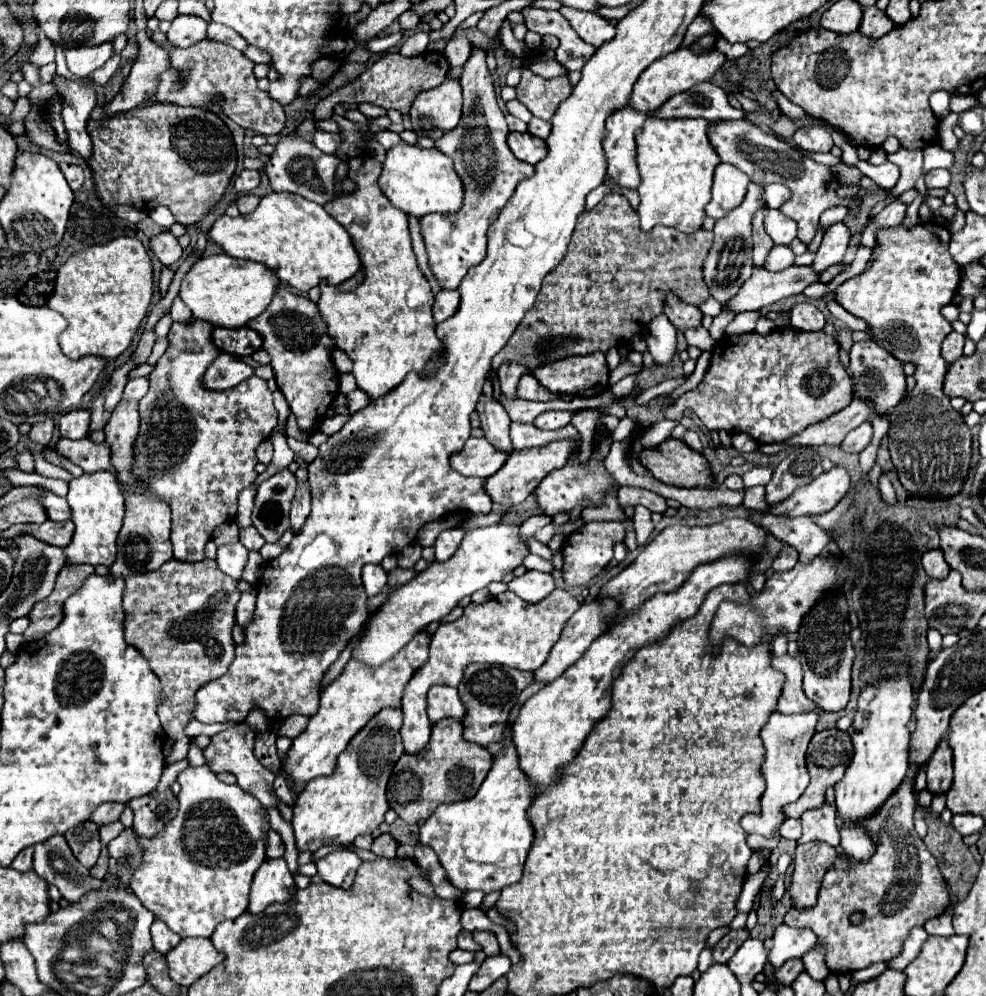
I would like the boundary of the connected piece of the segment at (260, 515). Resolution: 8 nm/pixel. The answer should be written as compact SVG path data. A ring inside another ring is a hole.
M288 468L278 470L274 476L270 476L258 486L252 522L254 528L270 542L282 538L282 534L290 528L288 514L294 492L296 492L296 476Z

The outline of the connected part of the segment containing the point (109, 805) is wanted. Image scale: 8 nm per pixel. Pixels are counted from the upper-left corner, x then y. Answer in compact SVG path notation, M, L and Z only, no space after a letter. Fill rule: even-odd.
M106 802L106 804L100 804L100 806L92 812L90 820L96 822L98 826L108 824L108 822L116 822L126 806L128 806L128 804L118 804L118 802Z

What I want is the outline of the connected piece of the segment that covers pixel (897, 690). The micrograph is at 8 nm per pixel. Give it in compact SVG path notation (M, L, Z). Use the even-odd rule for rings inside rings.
M906 664L898 668L894 678L882 680L876 686L866 686L858 698L858 710L848 734L854 742L854 758L844 778L834 786L836 792L836 826L840 832L840 850L848 860L866 862L876 852L876 842L870 836L866 822L878 814L882 804L900 788L908 772L910 718L914 694L906 674Z

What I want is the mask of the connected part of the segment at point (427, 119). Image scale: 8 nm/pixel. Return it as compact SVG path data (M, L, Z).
M448 72L444 84L416 96L410 108L412 130L418 136L438 140L446 132L456 128L460 114L462 114L462 88L460 82L452 76L452 72Z

